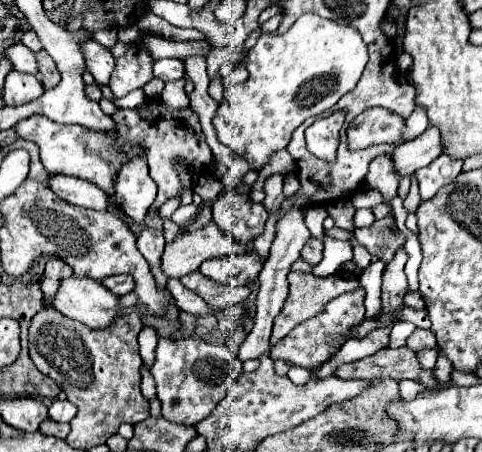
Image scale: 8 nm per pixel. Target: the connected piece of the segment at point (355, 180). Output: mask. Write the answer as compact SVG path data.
M308 118L303 125L299 125L295 131L293 131L293 137L291 137L291 143L287 145L287 151L291 153L291 157L295 159L295 165L297 165L297 179L301 183L301 189L291 195L291 197L285 197L285 201L281 203L281 211L279 211L279 219L291 211L295 207L295 199L297 197L305 197L311 205L327 205L327 203L333 203L333 201L339 201L343 199L345 195L355 195L357 189L365 183L365 177L367 177L367 171L369 171L369 161L373 161L373 157L379 157L379 155L387 155L391 157L395 145L375 145L375 147L369 147L369 149L361 149L361 151L349 151L347 147L347 139L341 139L341 145L337 149L337 159L333 165L329 163L323 163L321 159L313 157L312 153L307 151L305 141L305 130L314 122L314 119Z

